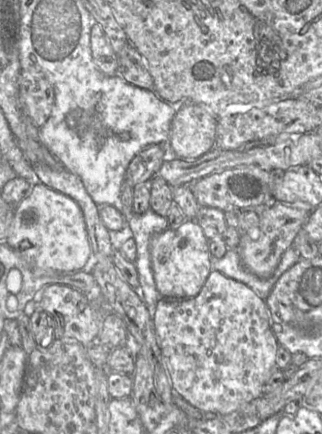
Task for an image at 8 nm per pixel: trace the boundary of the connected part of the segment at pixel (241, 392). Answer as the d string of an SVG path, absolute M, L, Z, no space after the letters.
M212 268L200 292L192 298L160 298L152 312L158 343L165 358L172 389L203 415L227 415L262 394L262 387L277 368L279 343L272 331L264 299L242 282Z

